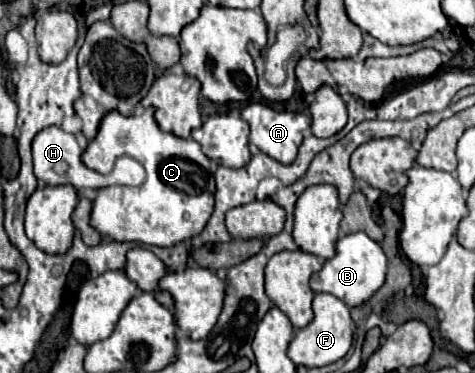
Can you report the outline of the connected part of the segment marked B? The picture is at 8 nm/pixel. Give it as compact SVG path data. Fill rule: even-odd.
M363 231L343 235L337 241L337 253L335 257L327 259L323 269L313 273L311 277L311 289L315 293L331 293L339 297L347 307L359 307L371 299L371 295L385 283L387 273L387 257L383 249L369 239Z

